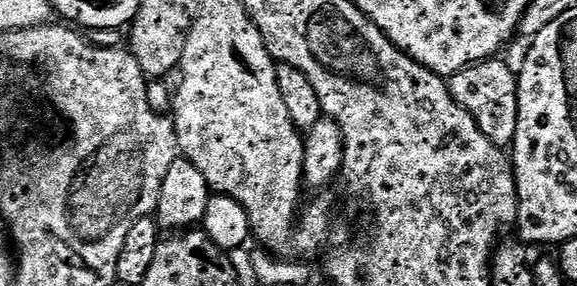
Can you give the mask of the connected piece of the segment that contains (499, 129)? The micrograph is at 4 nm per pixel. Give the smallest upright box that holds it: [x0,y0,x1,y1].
[449,59,520,143]

